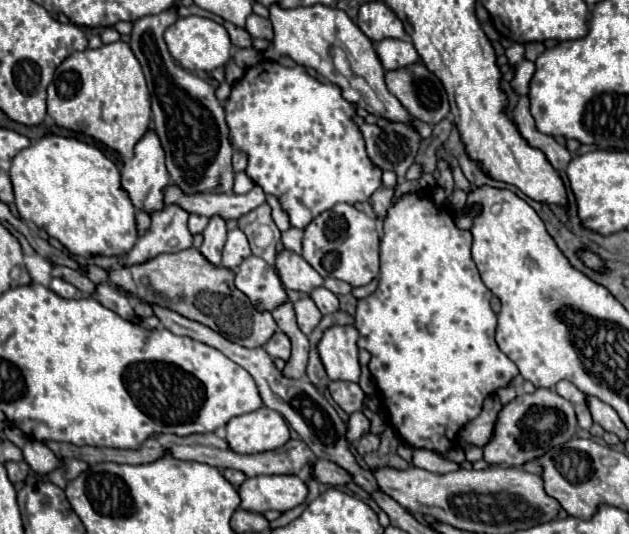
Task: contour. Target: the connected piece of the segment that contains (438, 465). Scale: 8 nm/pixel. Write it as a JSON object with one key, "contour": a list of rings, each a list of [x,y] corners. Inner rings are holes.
{"contour":[[[413,450],[413,466],[429,470],[429,472],[439,472],[439,474],[449,474],[449,472],[455,472],[461,468],[459,464],[449,462],[429,450]]]}

